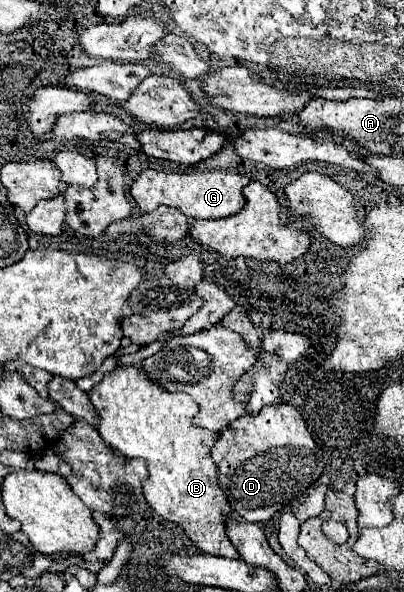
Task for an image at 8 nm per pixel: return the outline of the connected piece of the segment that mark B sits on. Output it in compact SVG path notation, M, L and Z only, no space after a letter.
M117 366L113 372L105 374L99 384L93 386L89 392L89 400L99 412L99 434L101 438L119 450L125 456L131 458L143 458L147 462L149 480L143 484L143 494L149 506L163 518L177 522L183 526L185 534L195 542L195 546L213 556L225 556L225 558L239 558L237 550L229 542L225 534L225 516L233 514L217 478L217 466L211 458L211 448L219 440L215 432L199 428L193 424L193 416L199 412L199 406L185 396L183 392L169 392L163 390L157 382L151 382L147 374L143 374L143 366Z

